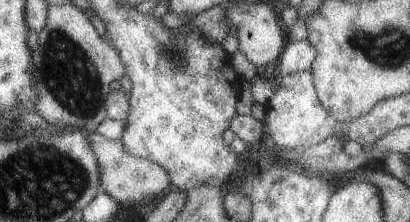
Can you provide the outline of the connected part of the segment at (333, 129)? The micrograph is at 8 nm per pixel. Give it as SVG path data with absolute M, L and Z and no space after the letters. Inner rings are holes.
M295 71L285 77L275 77L275 91L264 103L261 124L267 143L279 149L303 146L307 152L326 137L340 136L338 123L319 105L315 95L311 73Z

